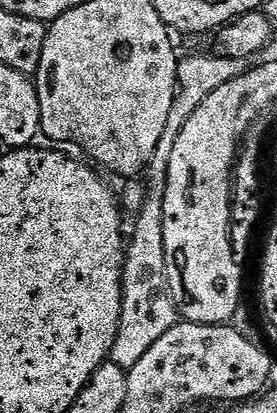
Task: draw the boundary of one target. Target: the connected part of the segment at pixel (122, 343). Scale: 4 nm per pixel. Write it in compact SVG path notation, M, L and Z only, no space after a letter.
M183 56L176 68L176 89L173 104L167 117L167 123L161 133L161 138L155 146L153 156L146 166L145 178L148 178L149 186L143 200L139 216L133 228L133 234L128 237L123 259L122 280L122 308L119 319L118 332L115 335L115 343L125 356L112 353L110 363L119 365L129 370L141 360L145 351L149 350L153 342L157 342L165 331L178 323L179 315L175 302L168 296L161 294L166 279L164 266L164 228L163 228L163 192L168 176L168 164L176 142L177 134L181 127L201 104L213 92L233 78L241 77L245 62L241 58L229 58L228 56Z

